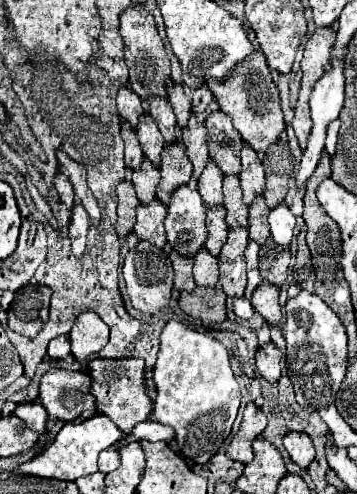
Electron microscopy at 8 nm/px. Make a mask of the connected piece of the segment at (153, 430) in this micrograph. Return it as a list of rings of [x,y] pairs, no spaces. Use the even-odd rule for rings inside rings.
[[[146,420],[146,422],[138,422],[132,430],[132,434],[126,434],[122,438],[122,444],[130,444],[130,442],[140,442],[140,440],[150,440],[150,442],[156,442],[156,440],[164,440],[164,442],[170,442],[174,438],[174,430],[164,426],[164,424],[158,424],[158,422],[152,422],[152,420]]]

